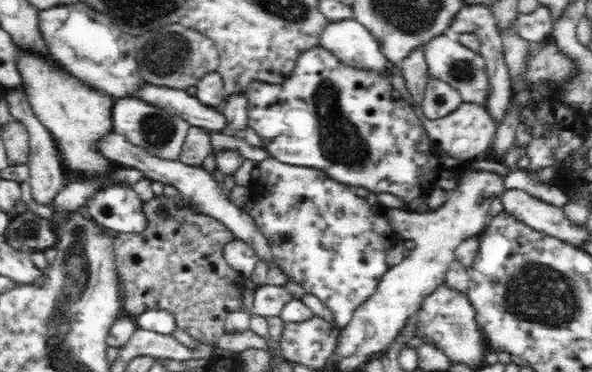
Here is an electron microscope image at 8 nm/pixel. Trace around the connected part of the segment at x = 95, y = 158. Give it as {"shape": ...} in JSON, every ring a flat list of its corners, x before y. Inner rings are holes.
{"shape":[[20,53,18,67,24,78,22,91,27,95,36,117,52,133,61,163,77,172,85,172,85,178,102,178,110,174,114,163,97,151,93,140,111,128,110,108,114,98,86,87,68,72,60,72,46,63,44,58]]}

